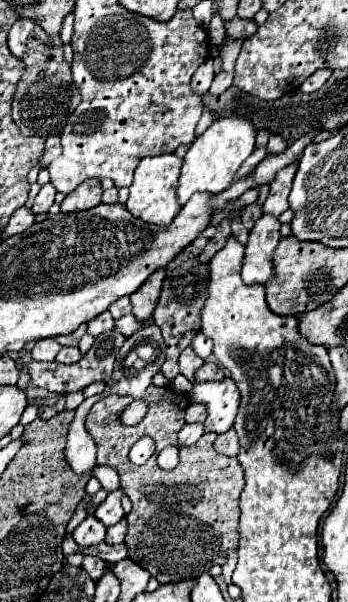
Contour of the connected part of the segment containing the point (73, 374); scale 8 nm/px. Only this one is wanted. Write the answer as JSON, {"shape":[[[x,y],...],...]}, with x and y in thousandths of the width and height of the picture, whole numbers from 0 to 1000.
{"shape":[[[330,543],[290,553],[267,576],[221,600],[221,603],[204,603],[204,606],[175,606],[164,600],[141,600],[141,603],[112,603],[112,600],[89,600],[83,603],[83,620],[89,620],[89,630],[106,643],[118,646],[135,646],[135,650],[152,650],[152,653],[210,653],[210,650],[233,650],[244,646],[256,636],[273,636],[273,633],[313,633],[319,623],[325,623],[325,606],[330,606],[330,593],[336,593],[336,583],[348,580],[348,573],[359,570],[359,556],[348,550],[336,550]]]}

